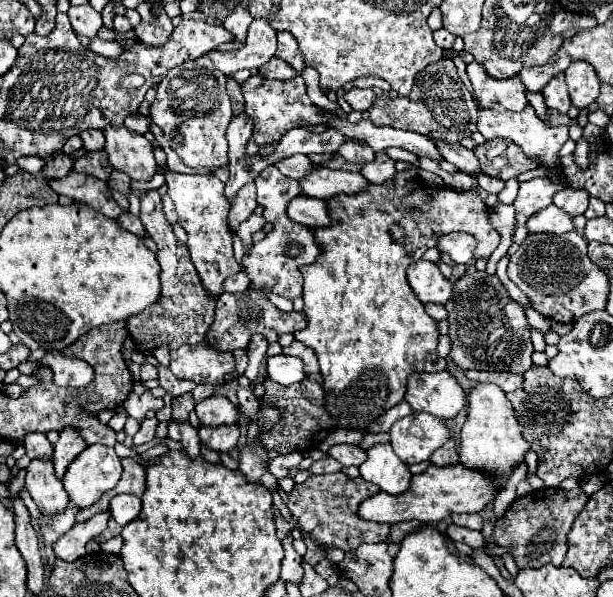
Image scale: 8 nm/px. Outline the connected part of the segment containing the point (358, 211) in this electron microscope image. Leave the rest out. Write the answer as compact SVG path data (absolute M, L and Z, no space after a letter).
M417 168L397 172L391 182L381 186L369 184L363 192L333 196L329 200L329 216L333 216L333 224L315 230L323 254L315 264L299 268L303 274L303 314L307 316L307 328L295 332L295 340L315 350L323 376L325 410L333 418L335 428L367 432L369 424L373 424L381 412L387 412L403 400L407 378L413 372L441 372L447 368L447 360L437 356L437 322L423 310L421 300L417 300L413 288L409 288L405 280L407 266L433 248L439 234L461 230L475 236L477 260L491 256L501 242L501 234L489 222L489 208L479 192L459 192L421 184Z

